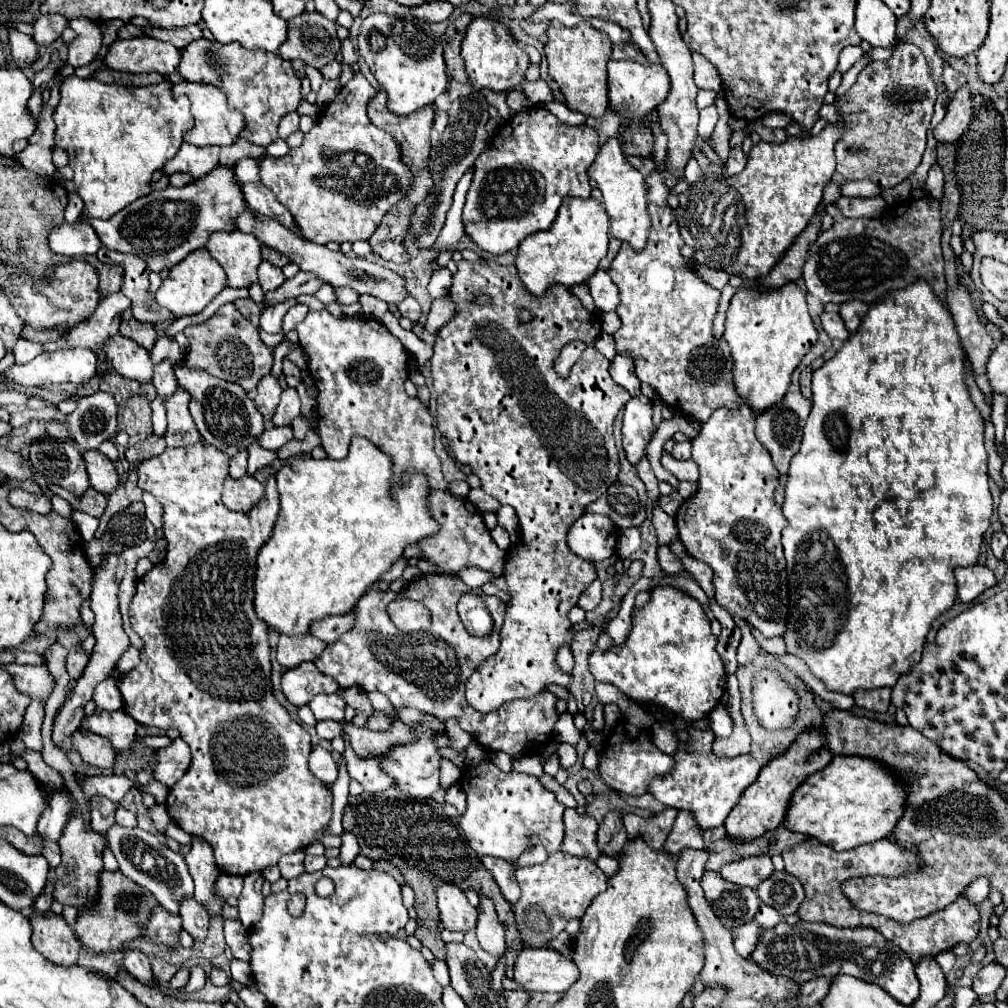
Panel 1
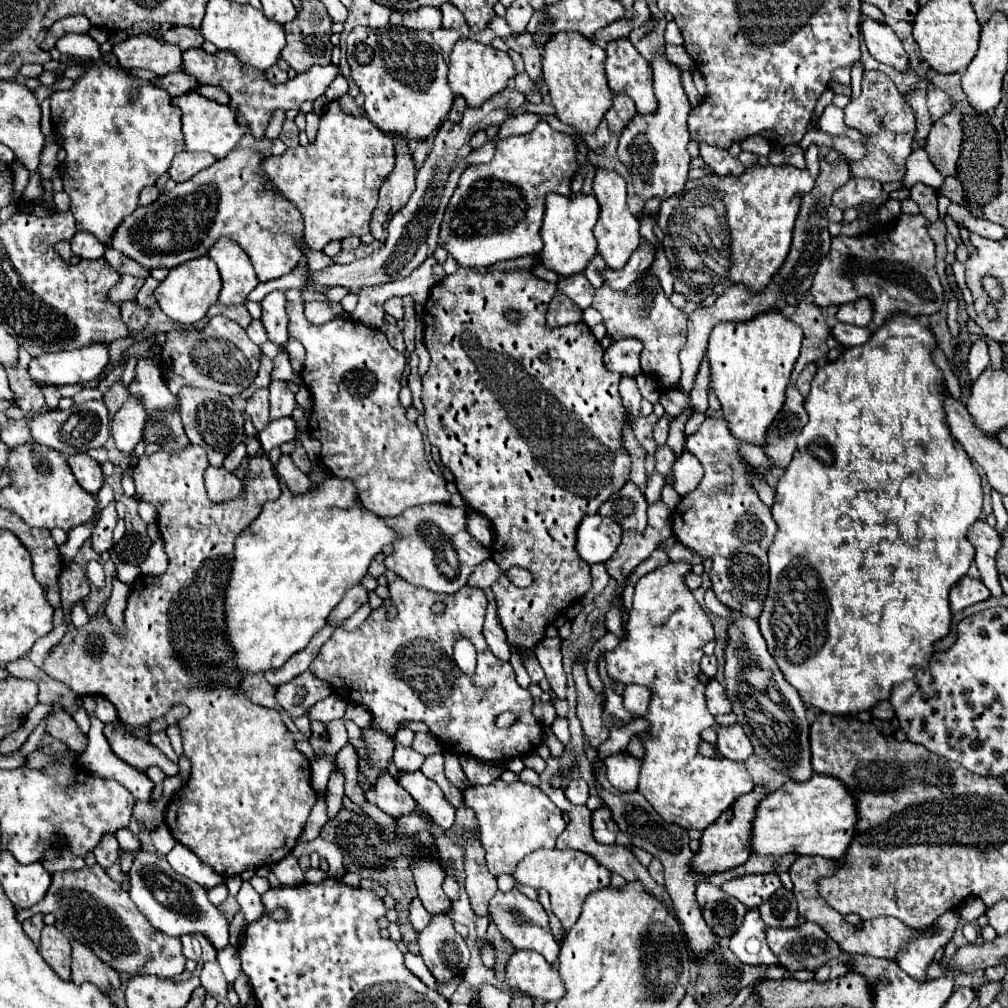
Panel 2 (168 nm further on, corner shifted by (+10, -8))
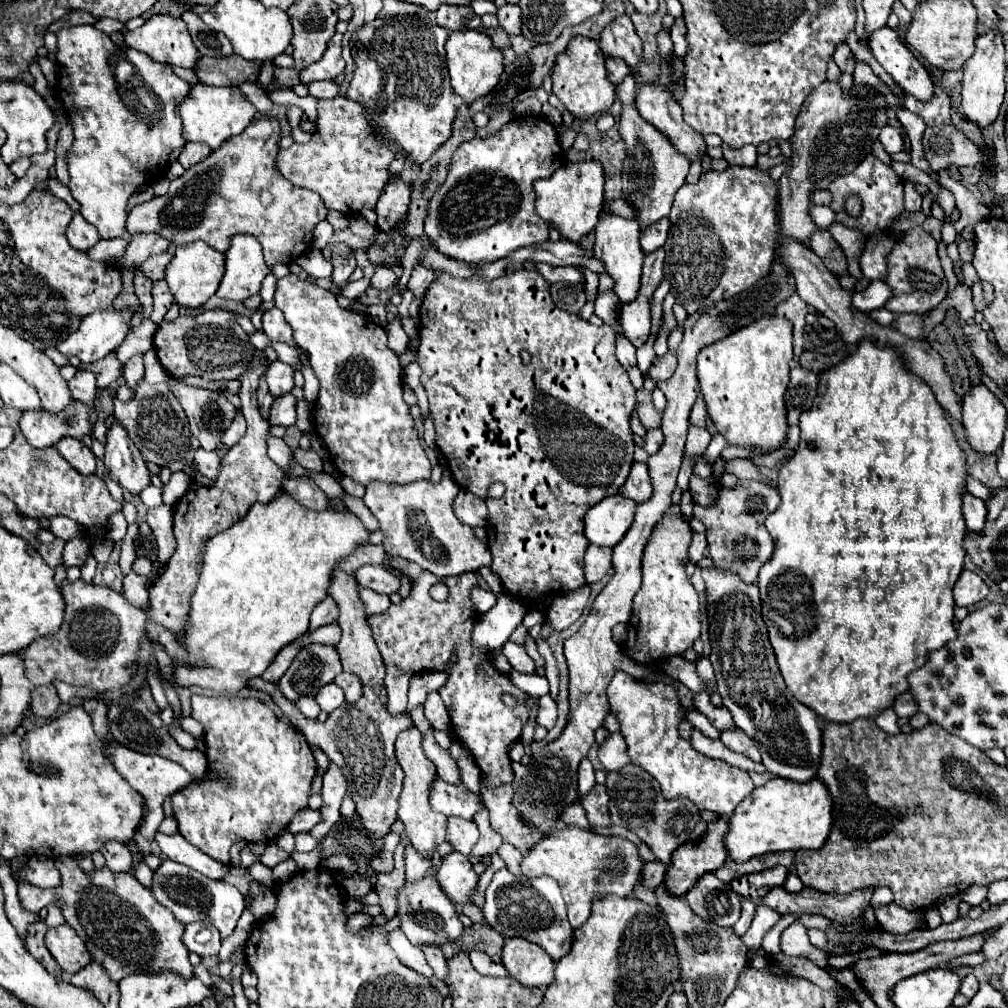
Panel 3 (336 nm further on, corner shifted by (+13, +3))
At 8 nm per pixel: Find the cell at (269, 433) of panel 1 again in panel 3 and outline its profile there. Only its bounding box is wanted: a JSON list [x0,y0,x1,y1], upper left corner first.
[270,392,296,426]

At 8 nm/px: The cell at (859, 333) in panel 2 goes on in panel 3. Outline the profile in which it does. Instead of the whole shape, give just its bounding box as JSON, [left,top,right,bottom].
[870,308,896,326]

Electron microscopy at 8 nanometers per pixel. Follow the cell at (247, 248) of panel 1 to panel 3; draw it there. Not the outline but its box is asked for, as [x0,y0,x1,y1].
[216,234,270,302]

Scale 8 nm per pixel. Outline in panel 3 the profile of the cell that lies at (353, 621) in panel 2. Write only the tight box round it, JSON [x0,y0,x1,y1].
[294,624,342,646]

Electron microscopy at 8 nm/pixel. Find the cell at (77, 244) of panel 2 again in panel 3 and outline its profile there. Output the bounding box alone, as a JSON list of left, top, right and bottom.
[66,214,100,252]

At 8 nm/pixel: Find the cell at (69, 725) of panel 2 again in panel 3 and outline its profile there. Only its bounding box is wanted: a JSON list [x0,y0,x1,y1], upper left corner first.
[30,684,60,718]

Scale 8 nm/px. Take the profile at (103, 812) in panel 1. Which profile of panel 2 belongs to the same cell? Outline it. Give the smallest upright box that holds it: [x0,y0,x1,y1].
[93,833,119,867]

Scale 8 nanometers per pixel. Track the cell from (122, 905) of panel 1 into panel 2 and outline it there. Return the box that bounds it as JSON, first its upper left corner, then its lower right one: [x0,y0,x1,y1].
[71,941,119,993]

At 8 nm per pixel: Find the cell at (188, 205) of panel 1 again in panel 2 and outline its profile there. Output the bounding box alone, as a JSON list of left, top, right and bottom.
[111,149,303,281]

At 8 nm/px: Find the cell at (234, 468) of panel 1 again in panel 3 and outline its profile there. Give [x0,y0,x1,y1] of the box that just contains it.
[222,410,246,446]

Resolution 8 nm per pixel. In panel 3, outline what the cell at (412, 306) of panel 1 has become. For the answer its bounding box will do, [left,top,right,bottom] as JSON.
[370,266,396,290]

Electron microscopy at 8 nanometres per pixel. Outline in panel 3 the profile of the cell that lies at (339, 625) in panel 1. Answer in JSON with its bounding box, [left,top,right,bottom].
[354,564,400,594]

